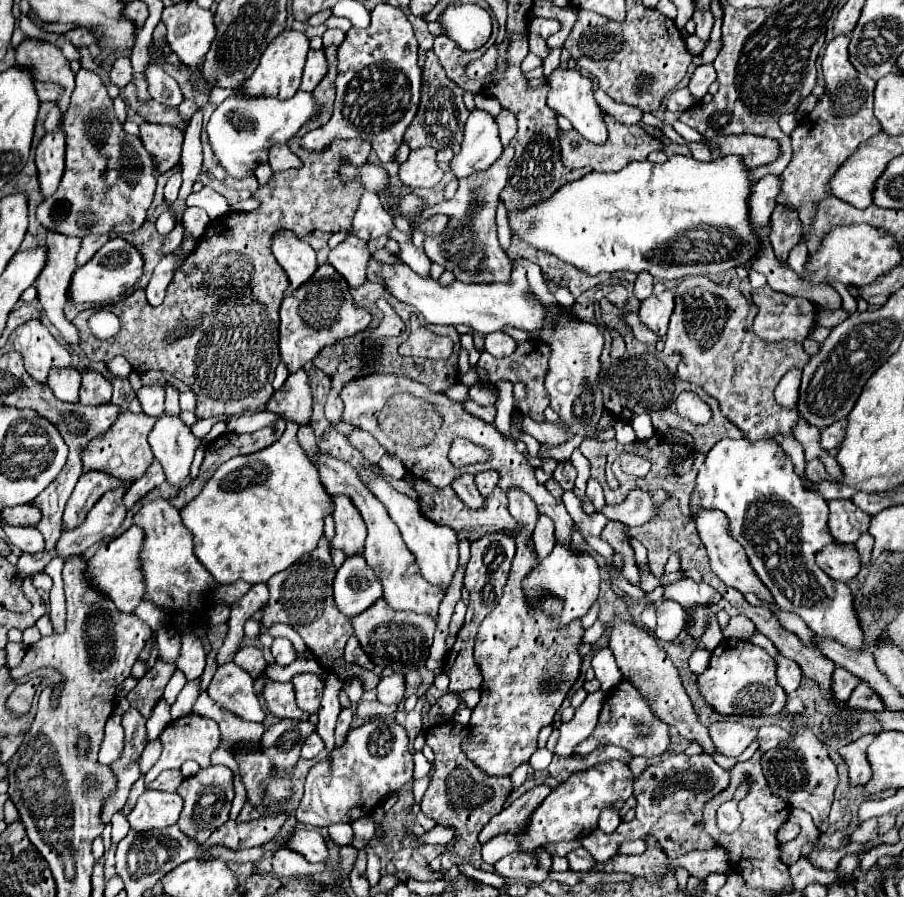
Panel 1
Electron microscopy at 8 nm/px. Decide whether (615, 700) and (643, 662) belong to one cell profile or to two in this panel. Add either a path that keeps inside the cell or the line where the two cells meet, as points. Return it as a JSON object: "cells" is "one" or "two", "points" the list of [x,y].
{"cells":"two","points":[[623,678],[630,679],[634,683],[647,699],[654,713],[669,726]]}

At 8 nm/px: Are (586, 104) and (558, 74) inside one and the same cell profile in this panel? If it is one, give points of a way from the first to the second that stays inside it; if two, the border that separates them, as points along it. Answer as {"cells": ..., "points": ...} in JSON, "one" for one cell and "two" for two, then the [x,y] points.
{"cells":"one","points":[[582,104],[562,83]]}

